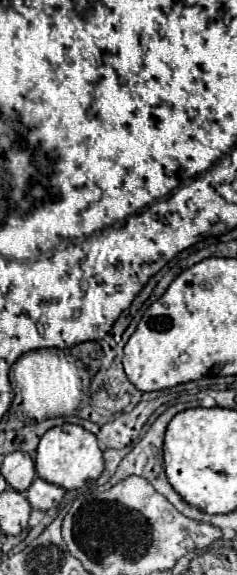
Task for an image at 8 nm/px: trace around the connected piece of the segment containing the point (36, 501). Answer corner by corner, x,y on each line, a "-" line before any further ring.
36,478
30,484
30,488
24,492
24,496
32,504
32,508
36,508
36,510
50,510
50,508
56,508
62,502
64,492
66,492
64,488
54,486
50,482
42,480
42,478

